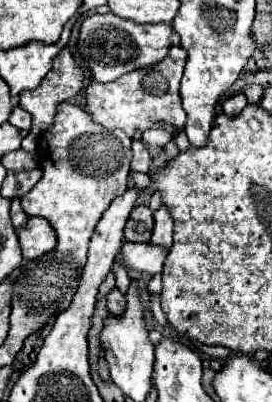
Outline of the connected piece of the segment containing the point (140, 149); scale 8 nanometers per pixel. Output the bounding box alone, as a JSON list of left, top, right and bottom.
[132,141,152,173]

